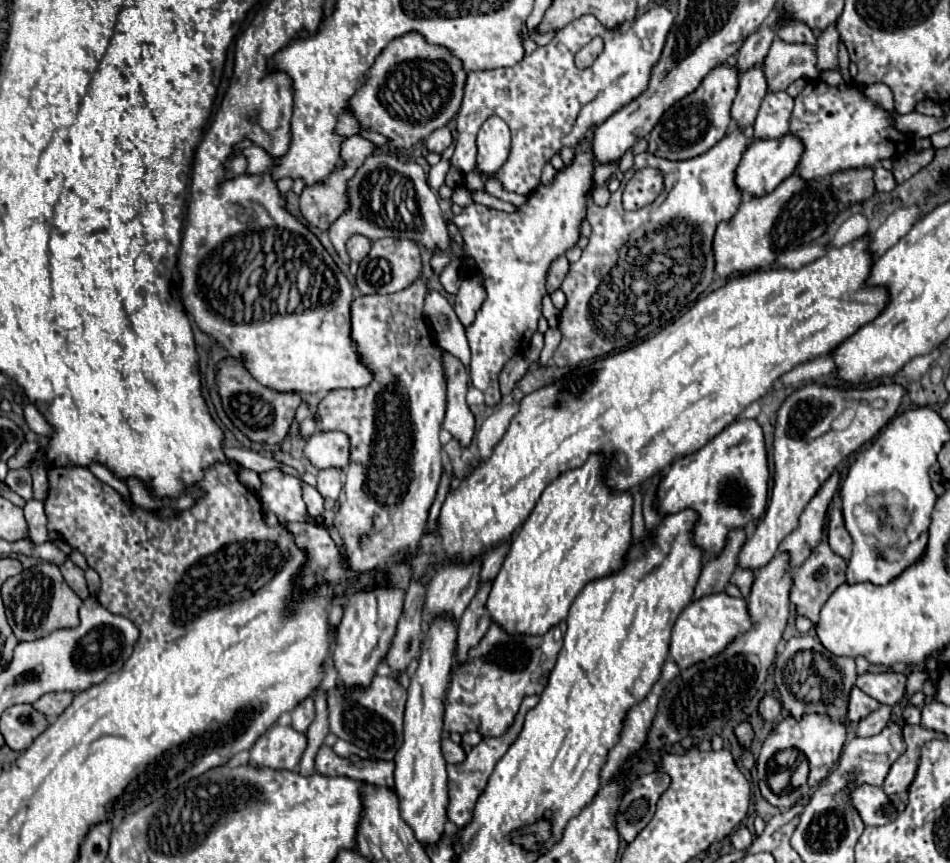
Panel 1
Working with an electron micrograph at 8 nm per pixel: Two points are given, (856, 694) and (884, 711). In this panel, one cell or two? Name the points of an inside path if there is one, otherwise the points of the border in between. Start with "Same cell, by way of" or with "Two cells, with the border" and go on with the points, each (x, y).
Two cells, with the border (850, 726), (857, 724), (857, 722), (860, 722), (863, 718), (866, 718), (869, 714), (871, 714), (871, 712), (878, 710), (882, 705)

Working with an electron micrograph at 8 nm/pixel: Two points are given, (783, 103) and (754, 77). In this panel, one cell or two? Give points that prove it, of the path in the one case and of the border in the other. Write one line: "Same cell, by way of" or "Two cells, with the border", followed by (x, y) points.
Two cells, with the border (752, 126), (757, 119), (761, 102), (768, 92)

